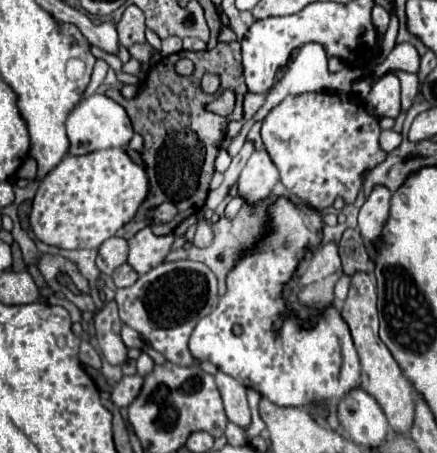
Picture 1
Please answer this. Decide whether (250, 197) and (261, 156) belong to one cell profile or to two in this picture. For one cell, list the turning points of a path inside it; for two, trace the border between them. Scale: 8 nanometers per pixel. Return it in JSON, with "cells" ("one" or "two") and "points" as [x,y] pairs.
{"cells":"one","points":[[256,167]]}

